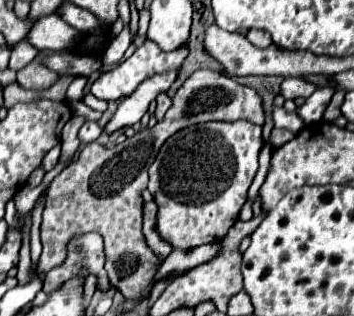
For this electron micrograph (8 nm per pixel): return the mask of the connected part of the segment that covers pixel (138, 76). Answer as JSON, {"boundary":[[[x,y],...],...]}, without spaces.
{"boundary":[[[146,39],[144,41],[144,45],[140,45],[134,53],[132,53],[132,57],[128,57],[124,63],[120,63],[118,67],[114,67],[114,69],[110,69],[108,73],[104,73],[104,75],[100,75],[94,83],[92,83],[92,87],[90,87],[90,91],[98,97],[98,99],[118,99],[118,97],[128,97],[142,81],[146,81],[148,77],[152,77],[152,75],[158,75],[158,73],[168,73],[168,71],[174,71],[174,69],[180,69],[182,67],[182,61],[186,59],[186,53],[188,53],[188,43],[186,45],[182,45],[182,49],[174,49],[174,53],[166,53],[166,51],[162,51],[162,49],[158,49],[158,45],[154,45],[154,41],[150,41],[150,39]]]}

